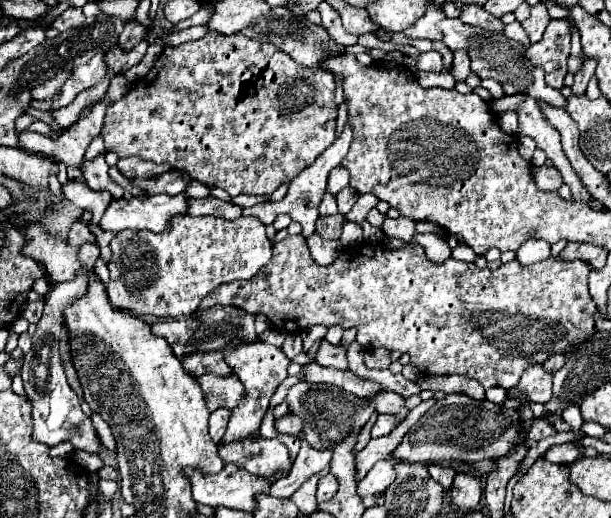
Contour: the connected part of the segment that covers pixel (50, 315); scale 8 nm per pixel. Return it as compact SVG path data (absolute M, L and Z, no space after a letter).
M84 269L82 275L78 275L76 281L70 281L70 283L62 283L62 285L56 285L50 295L46 297L46 307L44 307L44 313L42 313L42 319L36 323L36 333L32 335L32 349L26 353L24 357L24 365L22 365L22 379L24 379L24 391L28 395L28 399L32 401L32 417L34 417L34 439L38 439L40 443L46 443L48 447L54 447L62 441L68 441L74 445L74 449L84 449L88 453L100 453L102 449L102 443L98 441L98 435L96 435L96 429L90 421L90 417L84 415L84 411L80 409L80 401L76 397L76 393L70 389L68 381L66 381L66 375L64 375L64 367L62 367L62 361L60 361L60 355L58 355L58 339L60 339L60 327L62 327L62 307L66 303L72 303L74 299L82 297L84 291L86 291L86 271L90 269Z

